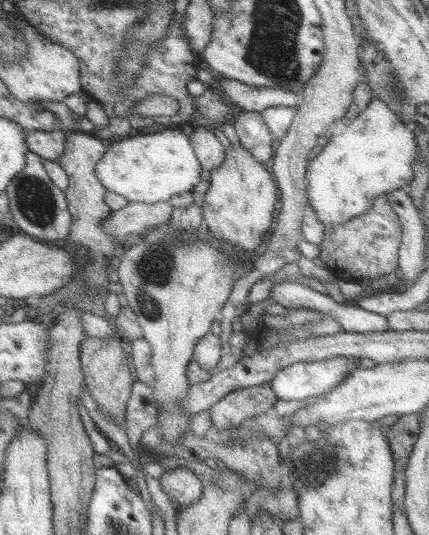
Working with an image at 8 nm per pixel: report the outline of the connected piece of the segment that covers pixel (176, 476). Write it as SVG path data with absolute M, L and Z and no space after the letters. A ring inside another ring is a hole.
M185 468L169 470L158 477L161 490L178 507L184 507L194 503L202 493L204 483Z

